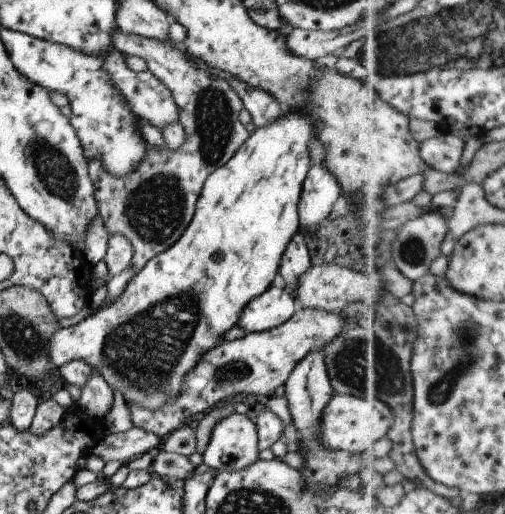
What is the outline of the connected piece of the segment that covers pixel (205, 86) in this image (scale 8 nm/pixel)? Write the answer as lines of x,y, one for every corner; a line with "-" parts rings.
116,28
110,33
111,46
122,55
132,55
142,58
147,64
147,70
154,78
162,82
172,93
181,118
184,142
175,150
163,147
157,149
146,145
145,157
129,175
112,177
95,159
87,162
87,171
92,181
94,198
97,202
97,214
109,235
123,234
131,242
133,255
129,264
133,275
140,270
153,256
163,253
170,248
184,232
191,221
195,204
206,177
219,166
226,164
237,148
246,140
249,133
238,121
238,112
242,110
241,98
224,79
216,78
199,69
198,65
187,55
181,45
172,41
159,41
138,35
124,34

